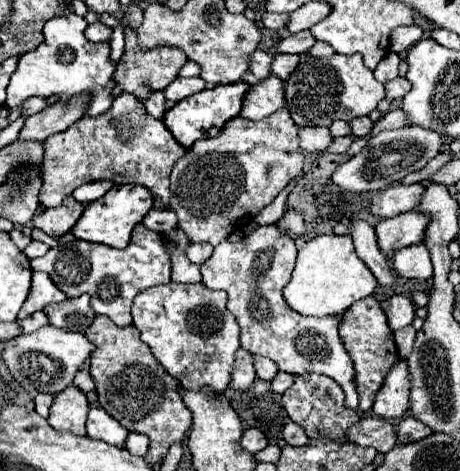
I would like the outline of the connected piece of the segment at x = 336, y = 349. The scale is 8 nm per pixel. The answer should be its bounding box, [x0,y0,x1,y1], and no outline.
[201,224,359,408]

